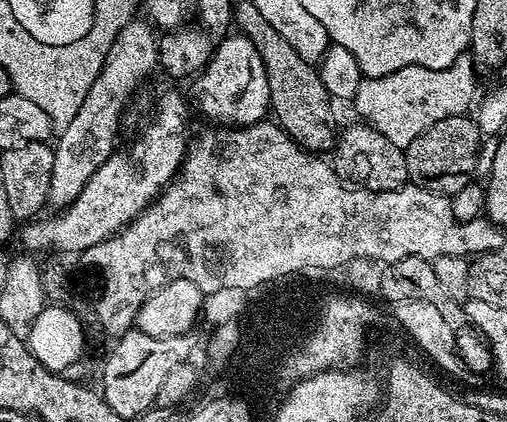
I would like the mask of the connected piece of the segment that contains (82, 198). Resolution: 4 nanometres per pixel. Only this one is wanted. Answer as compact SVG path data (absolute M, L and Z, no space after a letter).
M167 91L155 107L155 116L139 135L135 148L128 155L111 154L72 203L60 210L56 219L36 218L22 224L19 239L24 252L47 251L56 247L59 251L81 253L93 245L118 234L128 227L150 203L155 202L171 180L179 173L189 146L189 138L183 130L187 127L187 103L175 91Z

